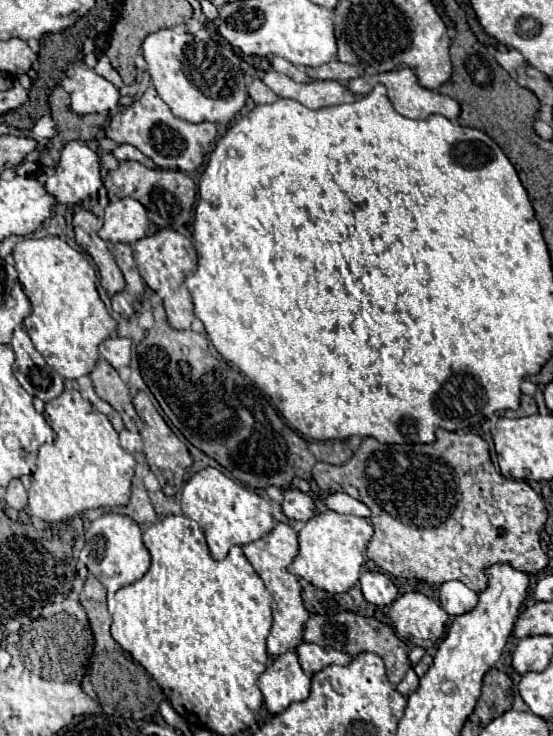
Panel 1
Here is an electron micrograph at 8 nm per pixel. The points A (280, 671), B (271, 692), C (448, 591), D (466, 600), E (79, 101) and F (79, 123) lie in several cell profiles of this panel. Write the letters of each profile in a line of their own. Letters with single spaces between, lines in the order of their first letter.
A B
C D
E
F

